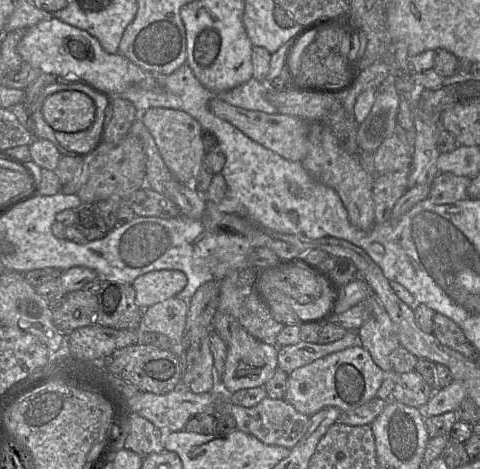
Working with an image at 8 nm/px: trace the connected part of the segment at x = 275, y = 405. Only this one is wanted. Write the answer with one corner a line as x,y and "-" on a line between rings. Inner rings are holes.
268,396
251,408
235,405
232,402
218,402
216,413
233,416
238,430
256,437
266,445
282,446
288,449
293,448
304,437
310,421
309,416
296,411
284,399
271,399

